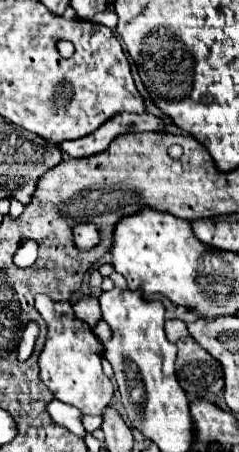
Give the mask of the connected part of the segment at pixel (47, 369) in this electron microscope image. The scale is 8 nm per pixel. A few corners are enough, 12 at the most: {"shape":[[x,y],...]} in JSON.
{"shape":[[37,294],[47,322],[43,384],[83,414],[101,414],[113,384],[103,344],[69,302]]}

